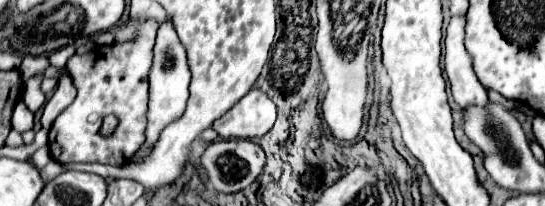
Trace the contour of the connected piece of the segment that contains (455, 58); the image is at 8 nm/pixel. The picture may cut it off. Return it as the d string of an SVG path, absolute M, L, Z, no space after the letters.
M465 16L451 18L445 36L445 70L451 82L453 100L461 108L489 106L489 96L479 78L475 76L471 56L463 44L463 22Z

